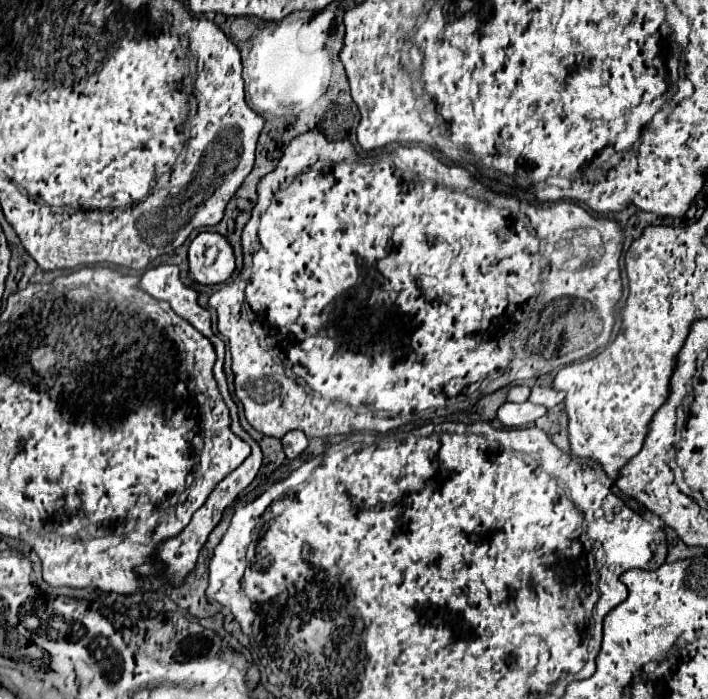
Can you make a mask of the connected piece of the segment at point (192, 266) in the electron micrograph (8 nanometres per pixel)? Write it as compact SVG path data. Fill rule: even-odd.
M198 233L188 249L188 273L194 283L218 285L234 273L234 253L226 237L218 233ZM208 251L212 259L208 257Z

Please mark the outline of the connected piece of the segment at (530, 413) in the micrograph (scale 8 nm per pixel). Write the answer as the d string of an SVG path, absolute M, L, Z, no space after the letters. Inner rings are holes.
M504 403L498 411L498 419L506 427L524 427L534 423L538 417L542 417L548 409L534 405L534 403Z

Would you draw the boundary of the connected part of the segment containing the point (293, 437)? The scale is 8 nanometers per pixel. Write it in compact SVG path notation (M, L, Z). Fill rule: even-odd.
M290 431L282 437L284 453L288 459L296 459L306 447L308 447L308 437L302 431Z

